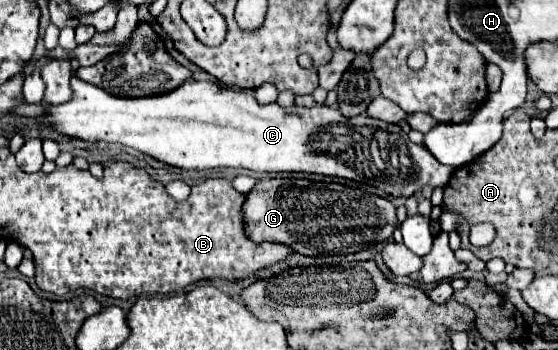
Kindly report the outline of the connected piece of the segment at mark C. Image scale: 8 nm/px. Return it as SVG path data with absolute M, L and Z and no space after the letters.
M71 76L71 88L75 92L73 100L61 106L49 106L47 116L49 124L57 126L57 132L71 138L83 140L107 140L131 146L143 154L149 154L165 164L179 168L249 168L255 172L313 172L325 176L351 178L357 182L369 182L387 194L393 196L411 196L421 192L425 184L445 186L445 182L453 174L453 166L445 166L437 162L425 146L413 144L407 138L407 132L399 124L387 124L361 114L357 118L345 118L337 108L315 104L313 108L289 106L283 108L277 102L259 104L253 92L221 88L217 82L185 82L179 90L171 90L171 94L155 96L155 98L119 98L111 96L97 86L91 86Z

